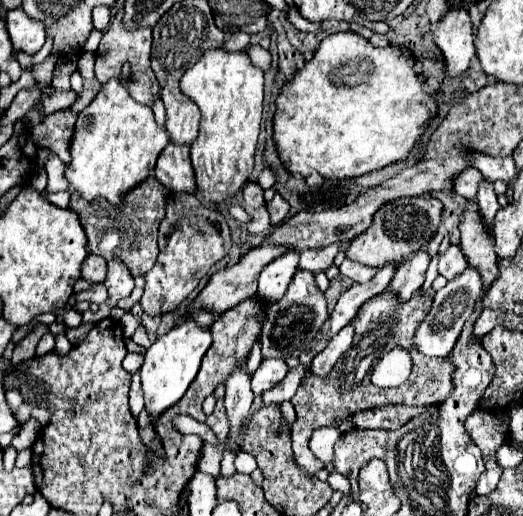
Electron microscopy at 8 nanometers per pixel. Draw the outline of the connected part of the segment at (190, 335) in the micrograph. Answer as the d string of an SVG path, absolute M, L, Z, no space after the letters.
M192 318L186 322L178 324L176 328L168 330L164 336L160 336L144 354L144 364L140 368L142 376L142 390L144 390L144 400L146 400L146 412L150 414L150 420L154 422L160 418L170 406L178 404L180 398L186 394L188 386L196 378L200 370L202 356L212 344L212 336L208 328L196 326Z

